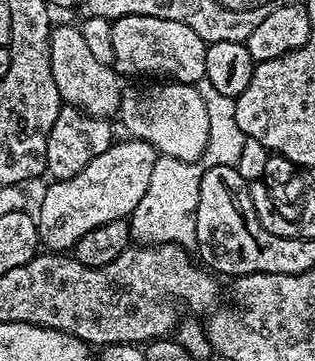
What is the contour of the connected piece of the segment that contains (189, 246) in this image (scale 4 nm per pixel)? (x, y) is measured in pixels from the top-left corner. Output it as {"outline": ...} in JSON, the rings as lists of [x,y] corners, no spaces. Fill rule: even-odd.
{"outline":[[[206,79],[196,87],[208,110],[208,146],[201,160],[181,160],[159,155],[156,166],[152,166],[148,194],[140,198],[140,206],[136,206],[132,217],[132,236],[139,245],[179,244],[187,250],[197,249],[196,210],[200,206],[202,176],[212,166],[235,166],[243,153],[246,136],[236,123],[235,97],[220,94],[220,90],[216,90],[216,86]]]}

